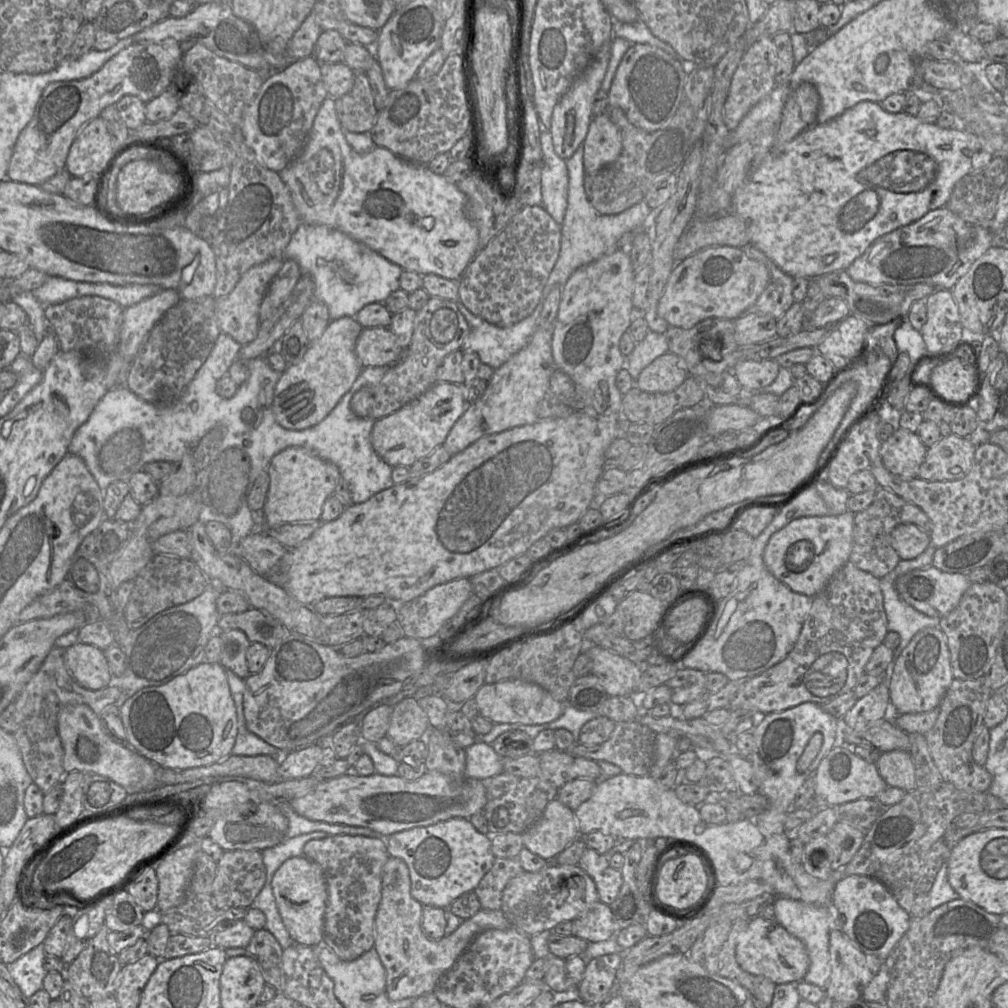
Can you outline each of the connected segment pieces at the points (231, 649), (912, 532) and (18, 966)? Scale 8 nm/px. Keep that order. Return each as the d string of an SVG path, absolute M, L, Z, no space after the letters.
M232 629L219 632L222 642L219 663L224 669L232 670L238 677L246 679L250 675L246 652L251 642L241 630Z
M910 523L899 524L893 529L891 543L902 560L916 558L931 544L929 533Z
M41 944L7 965L13 980L28 999L43 989L43 980L48 973L44 968L45 957L46 952Z

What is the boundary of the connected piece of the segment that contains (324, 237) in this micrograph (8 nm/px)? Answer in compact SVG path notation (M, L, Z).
M301 223L283 257L294 260L302 275L309 275L313 279L314 299L326 304L330 321L346 316L355 317L364 306L384 303L392 292L400 289L401 267L345 233L326 226Z

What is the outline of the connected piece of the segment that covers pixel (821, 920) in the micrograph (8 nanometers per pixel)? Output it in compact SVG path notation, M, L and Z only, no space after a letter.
M776 897L773 903L776 922L799 939L809 956L809 967L803 981L825 989L830 977L829 938L832 930L832 901L830 906L817 906L787 897Z

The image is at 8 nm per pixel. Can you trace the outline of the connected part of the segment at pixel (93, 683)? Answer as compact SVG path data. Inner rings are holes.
M75 643L65 649L64 660L72 677L86 689L100 690L113 681L103 651L93 645Z

